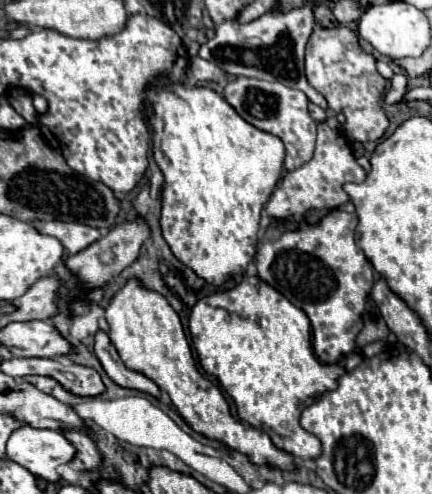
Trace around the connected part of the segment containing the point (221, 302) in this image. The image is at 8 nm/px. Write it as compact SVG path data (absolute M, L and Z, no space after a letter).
M244 277L240 283L236 283L236 287L232 289L226 289L226 291L216 291L208 297L202 297L196 301L196 305L192 307L190 311L190 323L188 323L188 329L190 329L190 337L192 337L192 343L196 347L196 353L198 353L198 359L200 359L200 365L202 369L208 373L208 375L214 375L220 385L224 387L224 391L234 399L236 403L236 409L238 409L238 417L242 421L246 421L248 425L252 427L258 427L262 431L266 431L270 435L270 439L274 441L274 445L278 449L284 449L288 451L290 455L294 457L300 457L300 459L316 459L320 455L320 441L316 435L308 433L306 429L302 429L302 425L298 423L300 421L300 413L304 407L308 407L318 395L322 395L324 391L328 389L336 389L336 379L346 371L344 365L324 365L316 355L314 355L314 349L312 349L312 343L310 343L310 321L308 321L308 315L298 309L296 305L292 305L282 293L278 293L276 289L272 289L272 285L268 285L266 281L260 281L260 277Z

